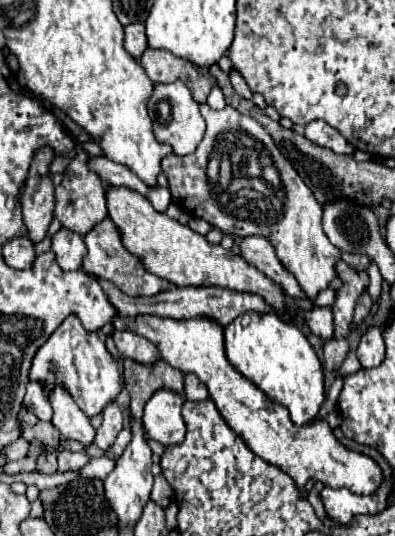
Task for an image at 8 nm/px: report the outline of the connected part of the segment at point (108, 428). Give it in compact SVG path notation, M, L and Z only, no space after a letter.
M112 401L110 405L106 405L106 409L104 409L104 421L98 427L98 447L100 449L108 449L114 443L116 435L120 433L122 425L124 425L122 409Z

